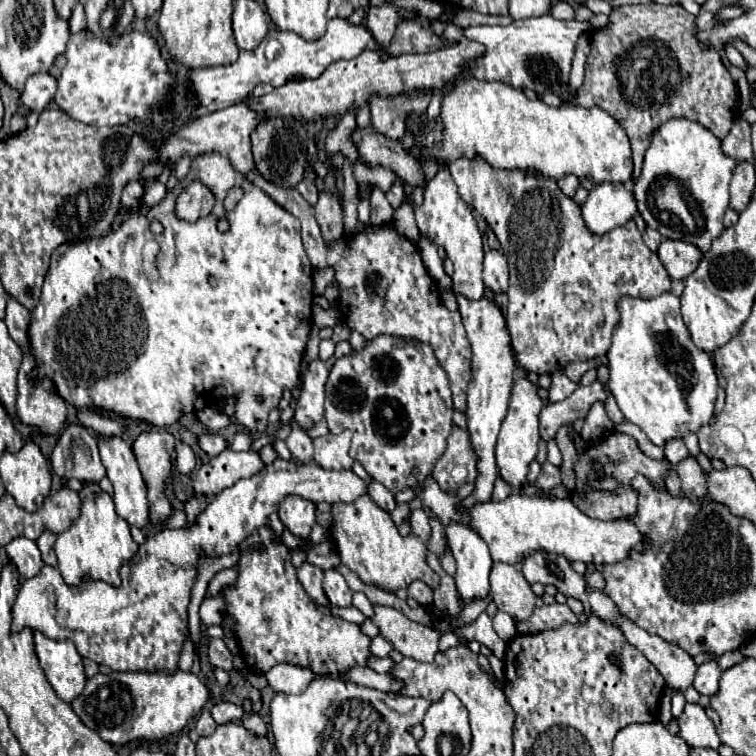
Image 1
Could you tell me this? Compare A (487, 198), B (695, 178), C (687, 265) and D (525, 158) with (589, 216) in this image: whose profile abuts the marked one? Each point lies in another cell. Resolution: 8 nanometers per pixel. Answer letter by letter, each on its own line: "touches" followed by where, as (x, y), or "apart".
A: touches (597, 233)
B: touches (634, 198)
C: apart
D: touches (612, 181)

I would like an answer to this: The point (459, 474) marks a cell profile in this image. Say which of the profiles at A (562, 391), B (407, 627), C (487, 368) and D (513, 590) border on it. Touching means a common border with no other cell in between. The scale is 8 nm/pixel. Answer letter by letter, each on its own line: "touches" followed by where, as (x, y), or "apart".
A: apart
B: apart
C: touches (474, 453)
D: apart

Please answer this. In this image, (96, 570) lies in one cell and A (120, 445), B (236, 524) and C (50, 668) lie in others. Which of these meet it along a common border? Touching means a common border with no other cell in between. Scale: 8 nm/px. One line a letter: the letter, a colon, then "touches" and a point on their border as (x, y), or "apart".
A: touches (117, 513)
B: touches (95, 579)
C: apart

